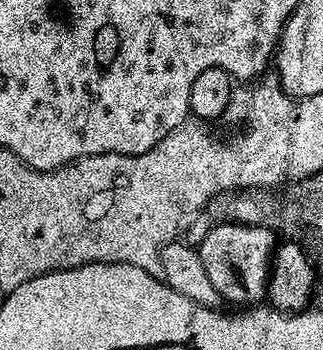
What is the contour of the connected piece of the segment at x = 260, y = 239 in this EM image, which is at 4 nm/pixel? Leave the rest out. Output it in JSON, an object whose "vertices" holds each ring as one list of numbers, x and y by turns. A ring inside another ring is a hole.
{"vertices":[[253,224,213,225,214,229,197,245,198,257,204,266,204,274,222,296,223,301,231,300,234,306,254,306,267,295,270,282,272,257,276,247,275,233,269,228]]}

